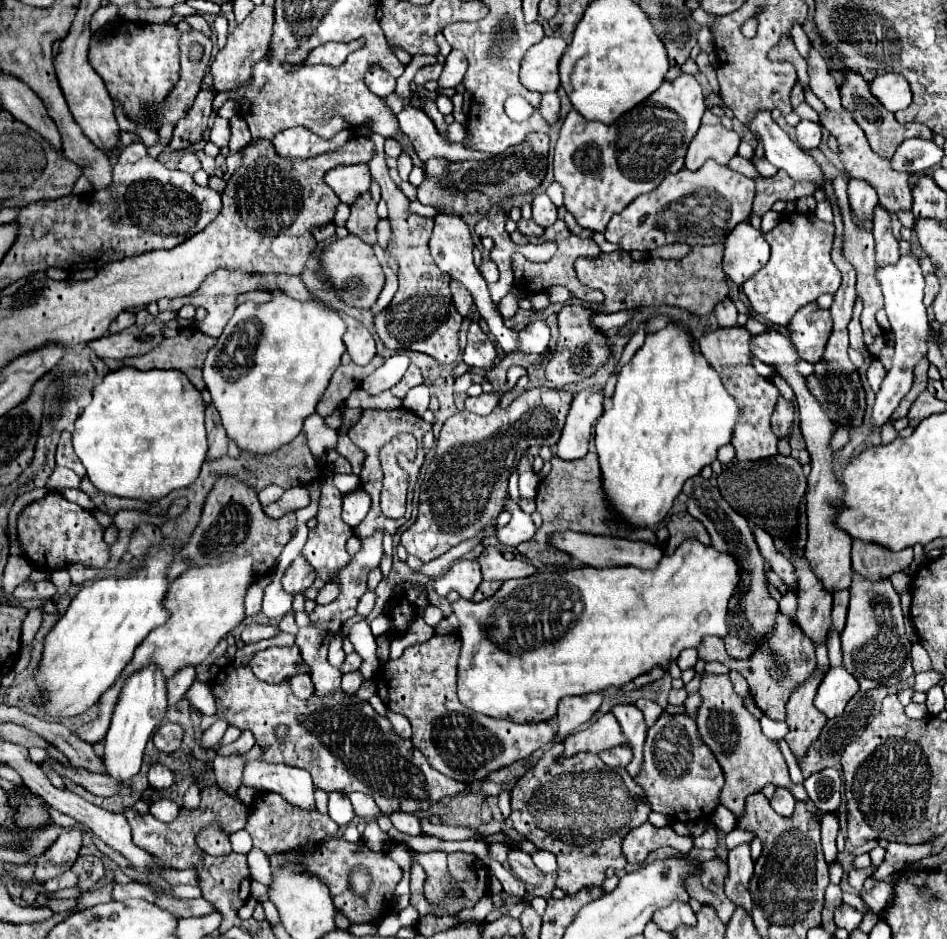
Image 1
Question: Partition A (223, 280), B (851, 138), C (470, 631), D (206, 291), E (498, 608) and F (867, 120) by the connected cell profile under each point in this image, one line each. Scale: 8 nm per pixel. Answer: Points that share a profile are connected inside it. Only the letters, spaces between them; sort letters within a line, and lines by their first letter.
A D
B
C E
F

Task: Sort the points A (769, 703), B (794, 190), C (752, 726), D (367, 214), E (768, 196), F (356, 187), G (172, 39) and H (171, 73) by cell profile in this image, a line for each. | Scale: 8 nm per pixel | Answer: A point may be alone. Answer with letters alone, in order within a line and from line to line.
A
B E
C
D
F
G H

